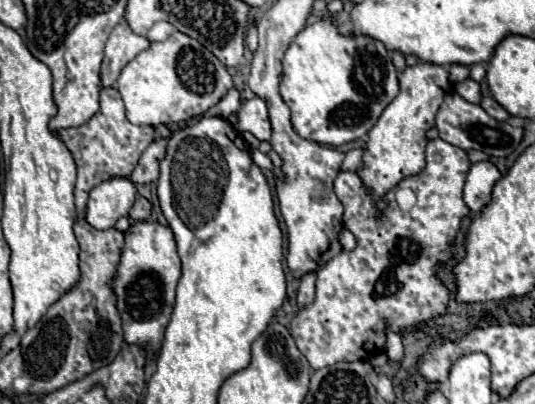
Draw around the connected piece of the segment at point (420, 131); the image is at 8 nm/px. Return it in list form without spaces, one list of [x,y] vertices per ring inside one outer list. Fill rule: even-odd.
[[[418,64],[408,66],[400,76],[400,92],[398,96],[384,108],[382,116],[368,132],[368,142],[362,154],[362,168],[356,170],[376,208],[384,212],[388,208],[386,194],[396,188],[404,178],[416,176],[424,170],[424,150],[426,150],[426,132],[434,126],[436,112],[442,104],[446,92],[450,92],[452,84],[448,80],[448,70],[436,64]]]

